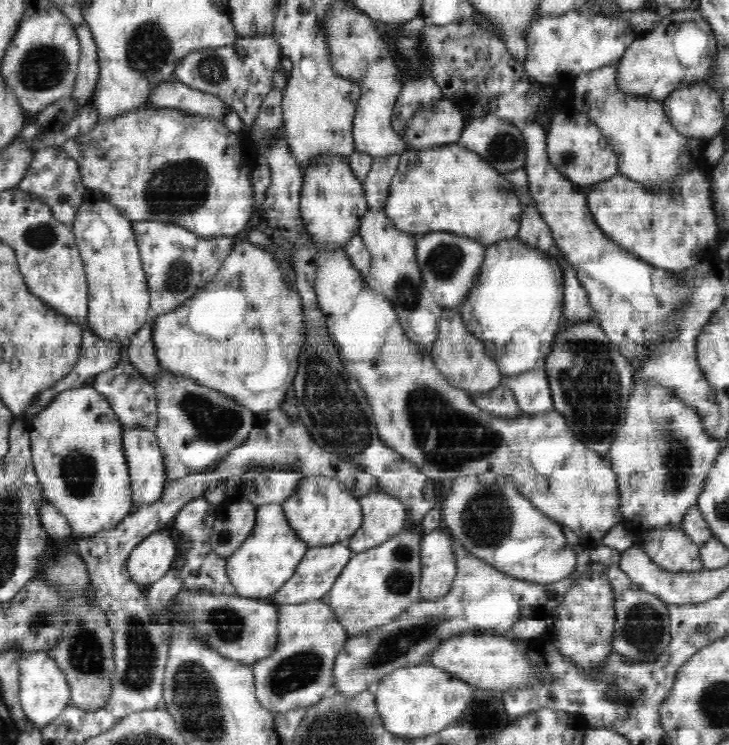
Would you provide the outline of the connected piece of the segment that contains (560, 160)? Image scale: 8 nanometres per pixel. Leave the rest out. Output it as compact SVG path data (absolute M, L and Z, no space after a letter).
M560 112L552 118L552 124L546 128L546 151L548 161L560 174L576 185L588 186L608 180L619 173L618 157L600 127L592 122L588 115L581 112Z

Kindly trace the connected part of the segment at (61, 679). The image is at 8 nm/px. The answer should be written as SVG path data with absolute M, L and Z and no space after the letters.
M28 652L19 660L19 699L26 718L42 729L48 726L70 704L70 687L60 665L45 652Z

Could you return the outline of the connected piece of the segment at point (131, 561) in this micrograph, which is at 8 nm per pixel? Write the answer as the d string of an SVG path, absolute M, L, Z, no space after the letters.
M171 528L150 534L128 556L126 569L132 581L142 589L148 589L171 569L178 550L179 541Z

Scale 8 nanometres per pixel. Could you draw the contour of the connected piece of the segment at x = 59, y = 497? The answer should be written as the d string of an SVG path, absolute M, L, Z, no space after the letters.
M91 384L85 385L52 397L32 422L31 457L44 498L68 519L72 530L70 540L78 542L92 538L102 530L114 530L136 507L122 446L122 432L126 427L122 426L108 401Z

